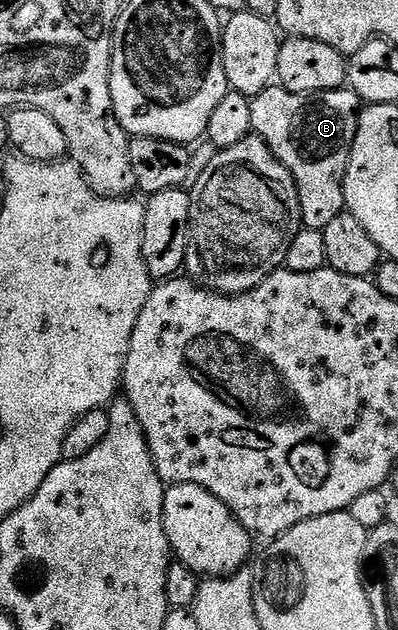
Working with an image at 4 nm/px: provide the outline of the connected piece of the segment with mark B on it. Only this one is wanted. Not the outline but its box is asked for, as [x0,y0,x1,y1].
[250,86,360,232]

